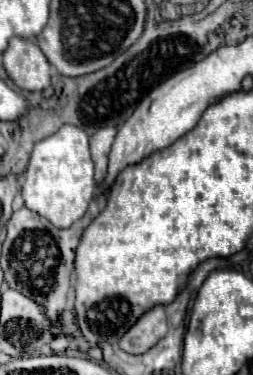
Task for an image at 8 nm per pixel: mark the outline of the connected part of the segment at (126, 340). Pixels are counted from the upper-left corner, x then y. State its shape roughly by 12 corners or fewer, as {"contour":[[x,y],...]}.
{"contour":[[162,305],[148,309],[120,339],[130,355],[150,351],[168,333]]}

